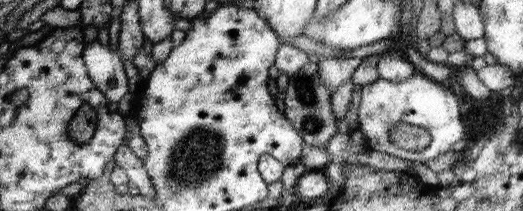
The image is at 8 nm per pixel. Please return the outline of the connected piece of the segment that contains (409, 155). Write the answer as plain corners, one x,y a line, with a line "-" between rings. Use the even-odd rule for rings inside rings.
420,72
413,76
413,78
409,78
409,80
403,82
391,82
379,79
373,84
363,86
359,93
361,93
361,102
359,103
359,108
357,108
359,116
357,129
361,129
363,135
365,135
363,136
364,146
369,151
383,151
383,153
400,157
401,160
425,162
444,155
447,151
451,152
453,145
457,141
461,141
463,135
465,135
465,127
463,127
461,115
459,115
459,99
457,99
457,95
451,89
443,87
441,83
435,83
433,79
429,79
429,77
-
396,123
417,124
423,127
432,137
430,144
423,151
409,151
408,149
397,147
389,137
391,128

